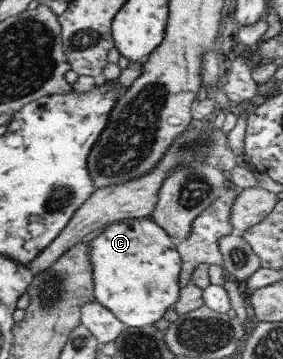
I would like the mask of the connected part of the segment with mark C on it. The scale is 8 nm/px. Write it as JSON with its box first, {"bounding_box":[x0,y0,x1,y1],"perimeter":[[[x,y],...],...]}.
{"bounding_box":[88,217,180,327],"perimeter":[[[149,217],[119,219],[110,222],[88,242],[88,259],[91,263],[93,298],[112,312],[127,327],[144,327],[159,320],[167,308],[177,300],[180,256],[170,236]]]}

